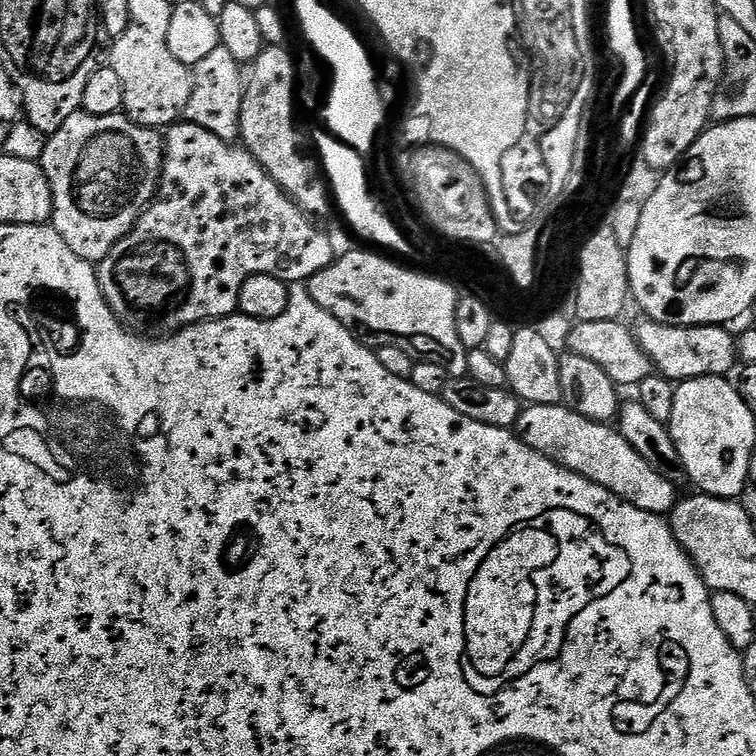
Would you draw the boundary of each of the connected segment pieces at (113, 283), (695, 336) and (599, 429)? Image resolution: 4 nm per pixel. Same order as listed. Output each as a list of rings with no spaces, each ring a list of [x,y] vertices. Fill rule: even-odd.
[[[177,122],[163,133],[164,141],[164,169],[160,175],[160,186],[156,190],[156,199],[145,208],[140,216],[140,221],[126,233],[122,239],[106,254],[106,258],[100,261],[96,268],[96,277],[100,283],[102,294],[110,306],[110,310],[129,332],[137,333],[145,338],[167,338],[173,332],[181,332],[184,328],[189,328],[192,324],[201,324],[207,320],[221,320],[224,316],[231,316],[239,309],[238,294],[242,290],[242,282],[254,274],[270,274],[274,278],[284,281],[289,286],[300,286],[307,282],[311,276],[318,274],[318,270],[326,270],[336,259],[337,249],[332,249],[332,240],[323,232],[316,228],[316,224],[309,213],[303,212],[295,202],[285,194],[266,174],[258,161],[243,146],[218,138],[210,134],[210,130],[202,130],[202,126],[194,126],[187,122]]]
[[[647,318],[641,319],[641,321],[641,324],[635,325],[634,328],[636,340],[642,346],[642,350],[646,350],[653,369],[670,381],[681,382],[696,379],[699,376],[727,377],[730,373],[728,371],[734,366],[737,367],[736,336],[733,333],[728,333],[729,329],[727,327],[718,324],[707,324],[697,328],[679,328],[669,324],[659,324]]]
[[[563,403],[550,406],[529,404],[521,411],[515,431],[524,444],[538,450],[538,454],[542,454],[558,466],[610,490],[610,494],[614,494],[619,500],[630,502],[630,506],[638,506],[638,510],[646,510],[655,516],[664,516],[671,513],[676,506],[677,485],[662,478],[662,474],[658,474],[658,470],[654,470],[650,466],[650,462],[646,462],[646,458],[642,458],[642,454],[638,454],[638,450],[634,450],[634,446],[630,446],[630,442],[626,442],[626,438],[622,438],[622,434],[611,423],[586,418]]]

